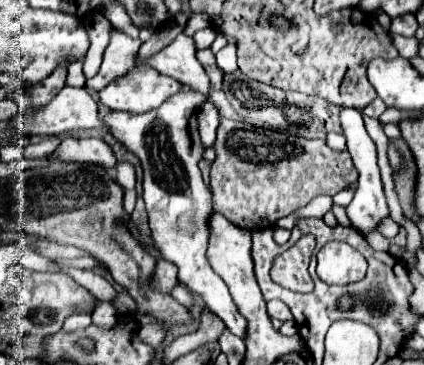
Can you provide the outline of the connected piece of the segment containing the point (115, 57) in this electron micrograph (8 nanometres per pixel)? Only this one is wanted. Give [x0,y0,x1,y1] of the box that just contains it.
[86,31,142,91]

